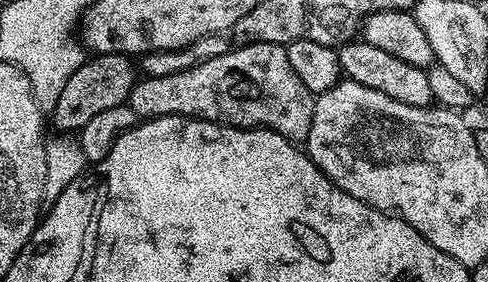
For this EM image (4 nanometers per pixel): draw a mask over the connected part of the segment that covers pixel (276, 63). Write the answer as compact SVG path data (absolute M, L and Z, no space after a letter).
M254 42L248 46L236 45L221 56L213 56L213 60L199 62L196 66L190 66L188 70L173 72L172 75L140 77L131 90L129 105L143 120L184 114L186 118L206 118L209 122L272 130L299 144L306 139L313 124L315 99L316 95L312 94L309 88L305 88L305 84L301 84L301 76L293 72L286 45L278 42Z

